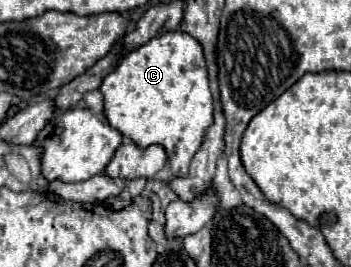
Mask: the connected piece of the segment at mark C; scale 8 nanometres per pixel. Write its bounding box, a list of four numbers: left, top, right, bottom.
[99,30,213,178]

